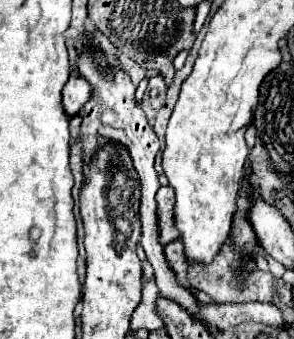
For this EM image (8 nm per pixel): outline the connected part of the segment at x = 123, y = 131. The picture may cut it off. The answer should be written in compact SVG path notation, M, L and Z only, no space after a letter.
M87 31L85 37L81 39L81 51L77 53L77 69L79 75L93 87L93 99L85 105L83 109L83 125L81 125L81 133L79 137L105 137L105 139L113 139L115 143L121 143L133 161L133 167L139 175L139 183L141 183L141 207L139 207L139 219L141 219L141 241L139 245L145 249L145 255L149 259L149 263L155 269L155 281L159 285L159 291L165 299L179 303L187 313L191 313L193 317L199 317L199 301L193 295L191 287L185 287L177 281L177 277L173 275L173 269L169 269L169 263L165 261L165 253L163 253L163 245L159 243L159 229L157 229L157 201L155 201L155 193L161 187L157 181L157 173L153 169L153 159L159 151L159 139L155 137L155 131L151 129L141 105L135 103L135 85L131 83L129 75L119 67L117 63L117 51L115 47L109 43L109 39L99 31Z

